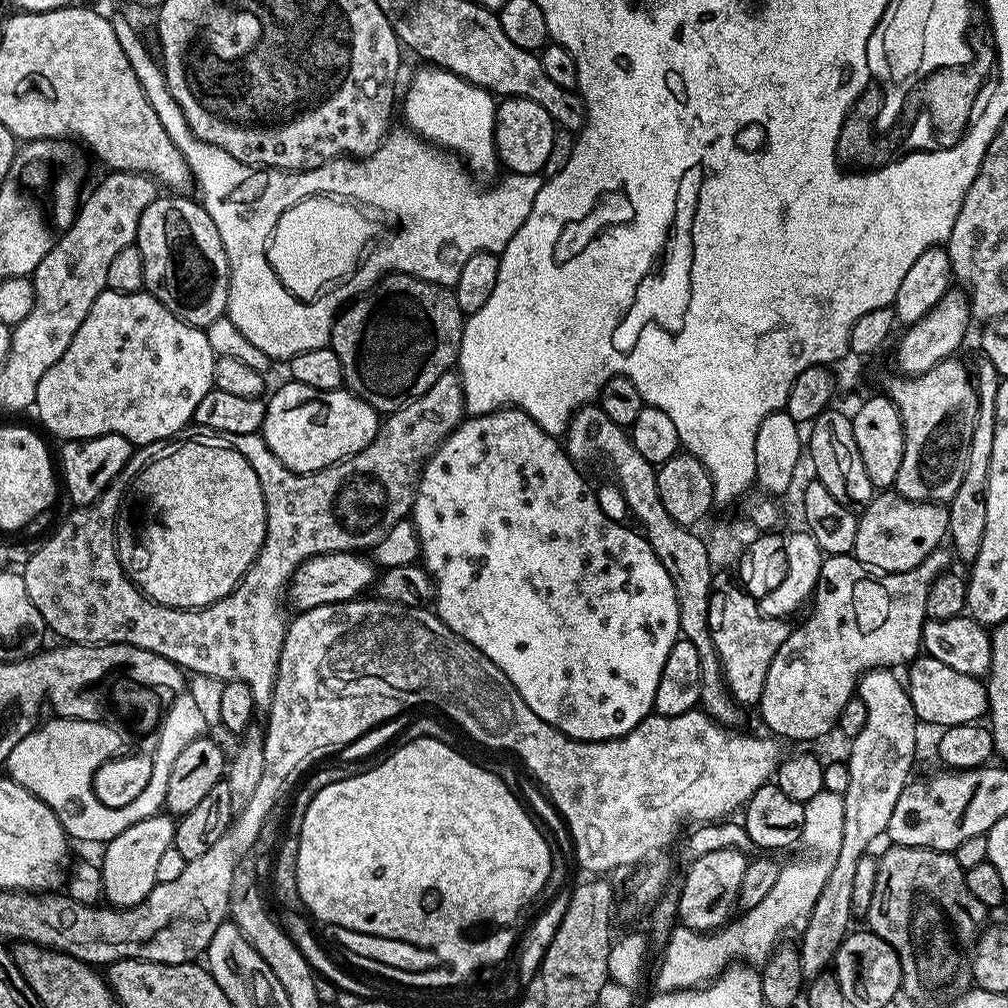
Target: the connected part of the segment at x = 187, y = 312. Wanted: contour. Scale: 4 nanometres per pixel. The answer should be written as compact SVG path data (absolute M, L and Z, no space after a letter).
M160 194L146 210L142 210L134 246L142 254L144 267L144 287L150 295L158 298L166 310L170 310L182 322L195 328L207 330L210 322L228 311L228 259L214 226L214 218L205 210L203 203L187 200L184 194Z

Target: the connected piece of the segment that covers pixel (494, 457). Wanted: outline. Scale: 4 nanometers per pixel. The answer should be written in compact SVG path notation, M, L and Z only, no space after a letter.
M505 406L496 412L487 412L481 416L469 415L461 420L460 425L438 445L434 455L427 460L424 469L420 471L420 483L416 485L416 500L412 504L410 519L412 526L418 530L420 560L436 584L434 611L440 617L440 621L446 626L450 626L450 630L454 630L454 634L458 634L463 640L470 642L478 650L482 650L482 654L486 654L486 658L490 658L490 662L494 662L498 666L498 670L502 670L502 674L506 674L506 678L510 678L510 682L516 687L518 694L522 694L526 706L530 706L530 710L534 710L534 714L538 714L538 718L542 718L550 726L554 726L559 732L575 740L613 740L619 736L625 736L630 730L639 726L647 716L653 715L654 694L658 690L658 678L662 678L662 666L666 666L666 658L680 636L678 598L674 590L674 582L670 582L670 574L666 570L666 566L662 566L662 562L658 562L658 558L648 541L635 527L633 527L634 529L627 528L627 523L611 520L606 518L606 514L602 514L602 506L598 506L598 498L593 485L588 485L584 481L583 474L576 468L579 468L577 461L568 455L565 445L557 437L552 436L546 430L542 430L542 426L538 426L538 422L534 422L534 418L530 418L530 414L526 414L521 408Z

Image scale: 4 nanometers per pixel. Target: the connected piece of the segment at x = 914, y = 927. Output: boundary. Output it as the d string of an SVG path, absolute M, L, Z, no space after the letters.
M888 846L878 861L867 927L898 954L903 995L920 1000L946 987L960 967L965 967L978 939L976 916L972 913L977 902L966 890L964 869L958 866L953 853Z

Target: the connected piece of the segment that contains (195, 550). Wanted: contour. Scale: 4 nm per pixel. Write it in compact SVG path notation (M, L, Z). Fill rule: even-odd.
M192 440L189 444L180 444L177 448L170 449L165 456L160 456L157 460L149 459L144 467L135 473L135 476L136 488L140 491L140 500L144 503L145 510L148 511L148 517L145 518L144 525L141 526L136 540L134 537L128 536L125 540L123 537L119 541L120 565L124 567L125 574L153 602L171 608L205 608L230 595L243 580L249 566L256 560L261 546L264 544L265 528L268 525L268 515L265 512L265 498L262 494L261 483L258 481L254 468L250 466L250 462L246 458L242 458L242 454L238 454L238 450L226 448L219 442L199 444L198 441Z

